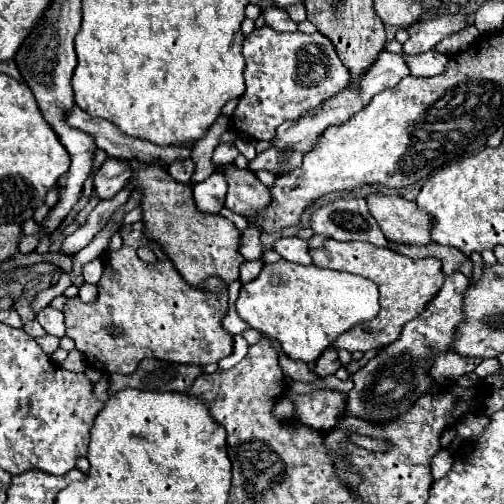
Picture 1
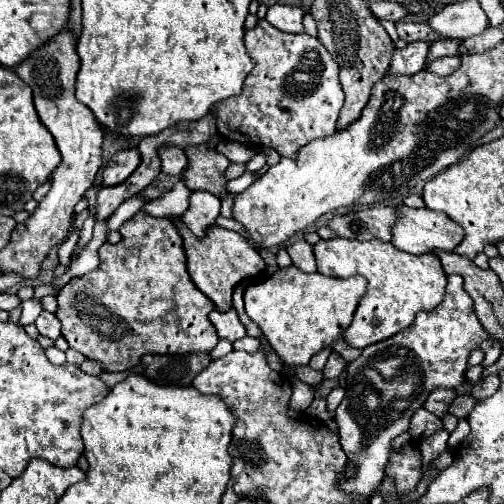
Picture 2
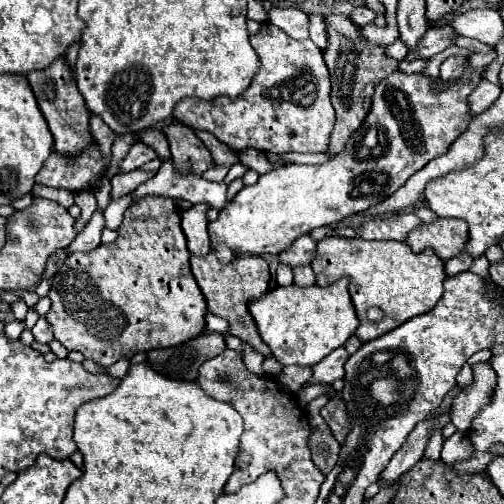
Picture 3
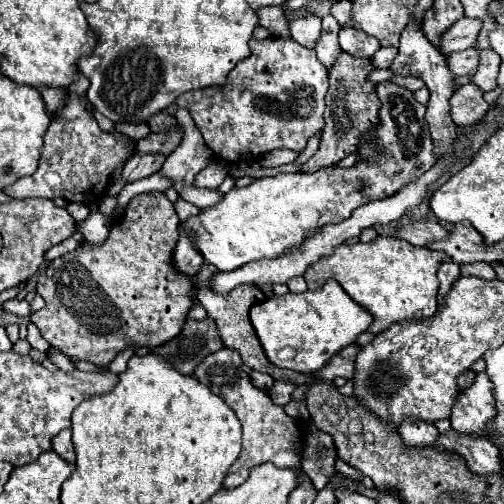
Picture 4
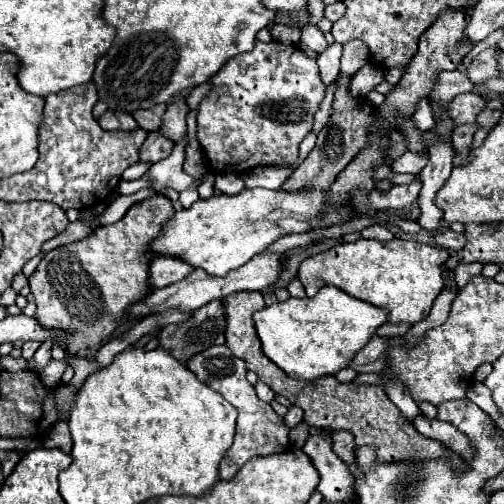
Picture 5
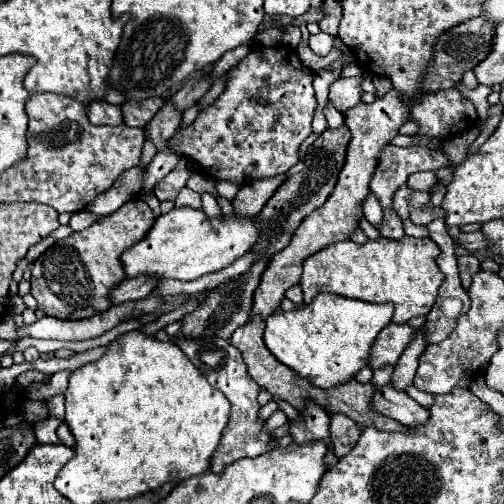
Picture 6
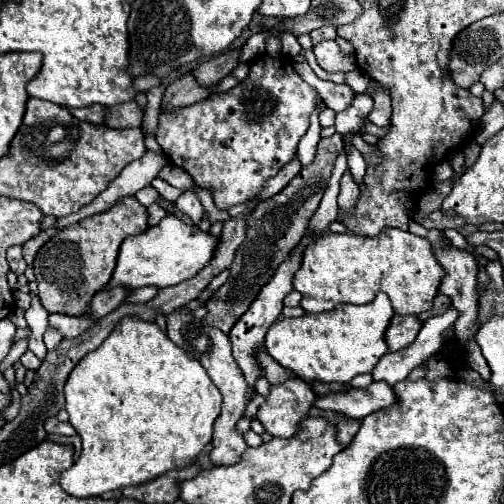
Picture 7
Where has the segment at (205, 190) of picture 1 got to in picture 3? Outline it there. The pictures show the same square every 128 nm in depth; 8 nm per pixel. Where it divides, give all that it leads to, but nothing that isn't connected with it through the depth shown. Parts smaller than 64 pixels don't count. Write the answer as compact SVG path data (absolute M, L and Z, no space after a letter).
M206 202L194 204L190 210L182 212L182 230L188 240L190 254L204 256L210 252L210 236L208 236L208 210L212 206Z

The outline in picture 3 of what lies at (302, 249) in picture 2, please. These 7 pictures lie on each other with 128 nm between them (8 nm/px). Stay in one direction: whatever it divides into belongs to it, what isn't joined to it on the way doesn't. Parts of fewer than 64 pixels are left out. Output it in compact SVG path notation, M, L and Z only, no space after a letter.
M310 264L294 268L294 284L298 284L298 286L312 286L312 282L316 282L316 278L314 278L314 272L312 272Z

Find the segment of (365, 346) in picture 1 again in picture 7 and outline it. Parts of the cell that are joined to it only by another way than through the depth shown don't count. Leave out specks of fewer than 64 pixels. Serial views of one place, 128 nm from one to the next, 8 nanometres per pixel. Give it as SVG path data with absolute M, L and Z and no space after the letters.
M386 228L376 238L352 236L352 234L332 234L330 232L322 238L318 238L314 244L310 244L304 250L302 266L294 274L294 290L298 290L306 298L314 298L314 300L300 302L300 306L306 312L326 312L338 304L368 304L374 300L374 296L378 292L384 292L384 294L388 294L388 298L394 306L394 312L398 316L410 316L410 314L416 316L420 312L428 312L432 308L444 274L446 272L440 266L440 262L436 260L432 244L422 236L414 236L410 232L402 232L396 228L394 230Z

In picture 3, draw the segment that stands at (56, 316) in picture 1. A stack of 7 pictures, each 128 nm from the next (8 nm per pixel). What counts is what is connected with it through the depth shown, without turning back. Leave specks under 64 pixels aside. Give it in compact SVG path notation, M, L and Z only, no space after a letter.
M44 316L38 318L38 322L36 322L34 328L32 328L32 334L34 334L34 338L36 338L38 342L42 342L42 344L50 344L50 342L54 340L52 326L48 324L48 320L46 320Z

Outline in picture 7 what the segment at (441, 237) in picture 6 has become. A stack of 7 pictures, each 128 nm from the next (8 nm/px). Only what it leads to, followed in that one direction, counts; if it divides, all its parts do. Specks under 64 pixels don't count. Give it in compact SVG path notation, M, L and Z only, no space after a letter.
M448 306L442 314L434 314L430 316L416 340L402 352L394 352L394 354L384 354L380 358L380 362L374 366L372 376L374 380L384 380L390 386L394 386L396 382L404 380L414 368L418 368L424 360L428 360L430 356L434 356L436 352L442 350L444 346L444 332L448 332L456 320L458 320L460 312L454 306Z

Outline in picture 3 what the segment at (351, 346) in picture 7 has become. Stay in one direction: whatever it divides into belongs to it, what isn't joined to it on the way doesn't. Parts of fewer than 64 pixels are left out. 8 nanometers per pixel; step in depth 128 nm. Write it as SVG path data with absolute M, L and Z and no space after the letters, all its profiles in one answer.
M340 278L338 282L324 288L316 284L306 288L296 284L276 286L258 300L250 300L248 310L258 326L258 332L280 364L314 366L354 334L358 320L350 300L348 284L348 278Z

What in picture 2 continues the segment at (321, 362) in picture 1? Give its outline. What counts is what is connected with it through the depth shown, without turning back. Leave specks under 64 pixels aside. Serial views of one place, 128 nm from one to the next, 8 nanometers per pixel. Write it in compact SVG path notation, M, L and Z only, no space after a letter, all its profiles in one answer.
M332 352L328 362L326 362L326 366L324 366L324 370L322 370L324 378L336 378L336 376L340 376L344 366L346 366L346 360L338 352Z

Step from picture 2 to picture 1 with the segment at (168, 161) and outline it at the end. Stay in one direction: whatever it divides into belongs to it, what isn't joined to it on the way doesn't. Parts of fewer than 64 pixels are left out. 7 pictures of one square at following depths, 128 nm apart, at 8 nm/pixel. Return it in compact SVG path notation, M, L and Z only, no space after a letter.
M184 160L184 162L180 162L180 164L172 164L172 168L168 168L168 174L170 174L176 182L190 184L194 170L196 170L194 162L192 162L192 160Z

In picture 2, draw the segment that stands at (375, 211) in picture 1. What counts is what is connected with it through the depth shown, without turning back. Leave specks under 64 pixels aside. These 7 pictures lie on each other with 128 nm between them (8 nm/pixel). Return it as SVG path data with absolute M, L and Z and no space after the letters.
M394 208L398 218L392 226L392 244L410 254L426 254L434 248L454 250L462 240L462 228L448 220L444 212L428 208Z

